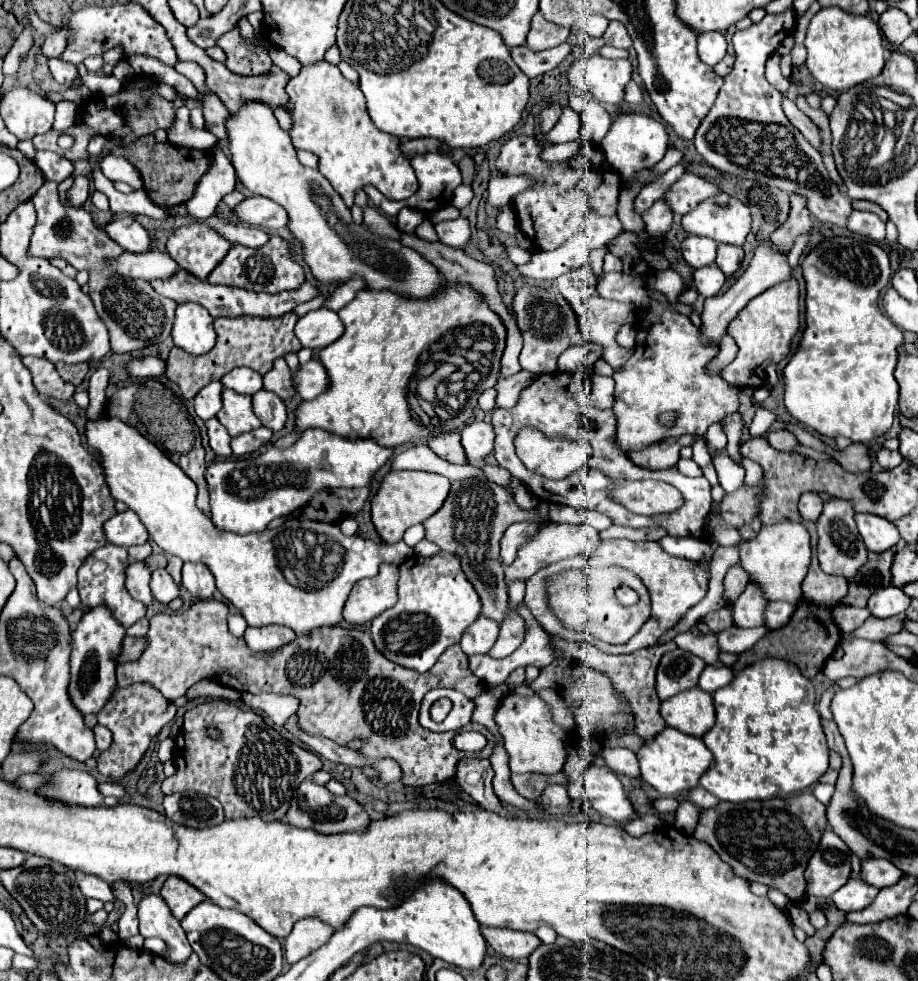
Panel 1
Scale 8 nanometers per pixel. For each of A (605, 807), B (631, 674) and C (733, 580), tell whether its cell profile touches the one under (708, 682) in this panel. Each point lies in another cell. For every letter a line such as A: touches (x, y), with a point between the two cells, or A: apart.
A: apart
B: apart
C: apart

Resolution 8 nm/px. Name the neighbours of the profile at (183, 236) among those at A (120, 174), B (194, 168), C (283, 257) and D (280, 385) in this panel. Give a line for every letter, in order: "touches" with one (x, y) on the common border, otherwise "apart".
A: apart
B: apart
C: touches (219, 263)
D: apart

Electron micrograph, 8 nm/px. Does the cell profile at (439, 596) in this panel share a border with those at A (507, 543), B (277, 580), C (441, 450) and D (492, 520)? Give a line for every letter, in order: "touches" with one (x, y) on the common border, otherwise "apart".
A: apart
B: touches (406, 558)
C: apart
D: touches (466, 576)

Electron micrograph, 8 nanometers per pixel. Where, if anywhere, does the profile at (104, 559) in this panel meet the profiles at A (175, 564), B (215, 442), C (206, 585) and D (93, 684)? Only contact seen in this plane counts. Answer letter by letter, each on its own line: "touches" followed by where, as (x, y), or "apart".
A: apart
B: apart
C: apart
D: touches (110, 613)

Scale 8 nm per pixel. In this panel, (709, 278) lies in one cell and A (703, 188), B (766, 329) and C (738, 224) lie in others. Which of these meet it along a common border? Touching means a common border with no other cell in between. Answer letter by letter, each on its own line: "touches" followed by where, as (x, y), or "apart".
A: apart
B: apart
C: apart

